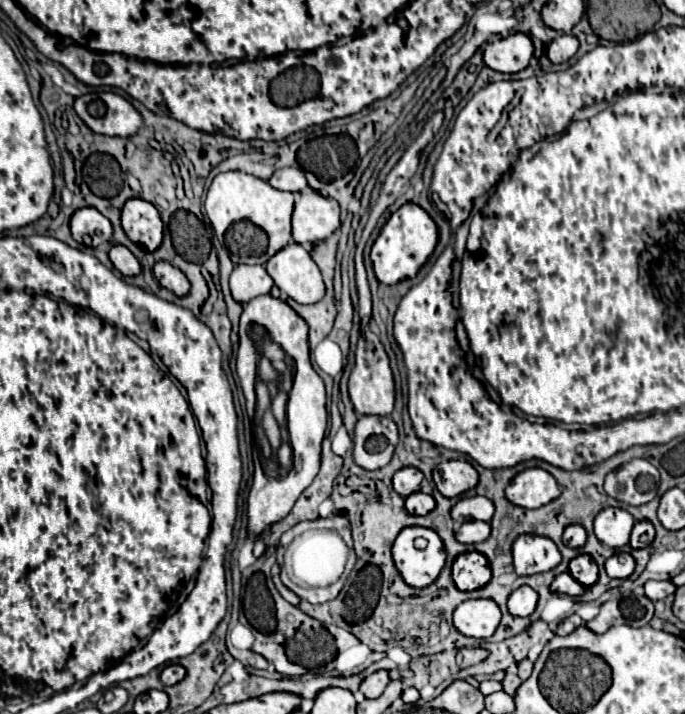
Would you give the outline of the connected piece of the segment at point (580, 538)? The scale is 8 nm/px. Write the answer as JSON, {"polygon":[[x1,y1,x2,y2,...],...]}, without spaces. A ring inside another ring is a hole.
{"polygon":[[575,523,575,525,567,525,565,527,565,531,563,531,563,543,567,547,579,549,579,547,585,545,585,541,587,541,587,533,585,533,585,529,581,525]]}

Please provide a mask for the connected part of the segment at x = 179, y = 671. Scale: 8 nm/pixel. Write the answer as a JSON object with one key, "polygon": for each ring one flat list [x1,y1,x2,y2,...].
{"polygon":[[179,663,167,665,167,667,161,671,161,681,163,681,165,685,175,685,175,683,179,683,183,677,185,677,185,667,179,665]]}

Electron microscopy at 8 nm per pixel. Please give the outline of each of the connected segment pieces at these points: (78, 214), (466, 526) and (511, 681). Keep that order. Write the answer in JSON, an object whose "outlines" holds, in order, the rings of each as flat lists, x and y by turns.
{"outlines":[[[81,207,71,215,71,235,77,243,83,243,83,235,91,237,91,247,107,243,111,239,111,221,93,207]],[[467,521,457,527,455,537,461,543,481,543,489,537,489,533,491,533,491,525,487,521]],[[511,665,511,667,505,671,505,679,501,681,501,685,503,685,503,691,509,693,509,695,513,695,513,693,519,689,521,679,519,679,519,675,517,675,517,665]]]}

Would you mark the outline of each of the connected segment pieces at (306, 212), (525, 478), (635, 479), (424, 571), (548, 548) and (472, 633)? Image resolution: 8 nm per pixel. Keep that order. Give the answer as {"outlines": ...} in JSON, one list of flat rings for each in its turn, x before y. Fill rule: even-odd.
{"outlines":[[[317,191,299,193,295,197,293,211,293,239,301,245,315,245,327,241,341,225,339,203,331,197,323,197]],[[539,467,533,469,525,469,521,473,517,473,511,483,505,489,507,499,513,505,525,507,525,509,537,509,547,505,549,501,559,497,559,485,555,481,555,477]],[[645,459,621,463,605,477,605,493,627,505,645,505,657,495,659,471]],[[405,527,393,543,393,559,403,581,411,587,421,589,439,577,445,565,445,547,433,529],[417,537,427,539,427,547,417,549]],[[527,533,513,541,513,565,517,575,535,575,549,571,561,563,557,545,543,535]],[[493,599,463,601,453,613,453,623,457,631,475,639,491,637,499,621,501,621,501,611]]]}

